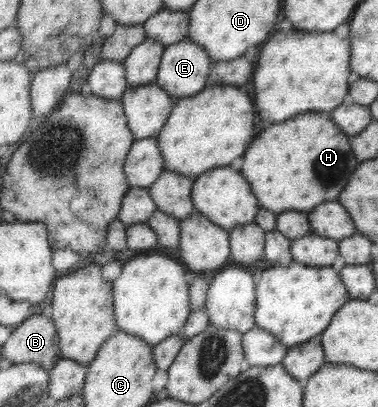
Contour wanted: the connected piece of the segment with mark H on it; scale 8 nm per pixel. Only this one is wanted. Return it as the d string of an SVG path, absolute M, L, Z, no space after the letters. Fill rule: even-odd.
M302 113L265 129L242 155L245 161L240 172L249 182L261 208L277 215L290 211L309 213L320 203L337 200L349 181L349 175L360 164L352 152L350 138L335 125L329 114Z

